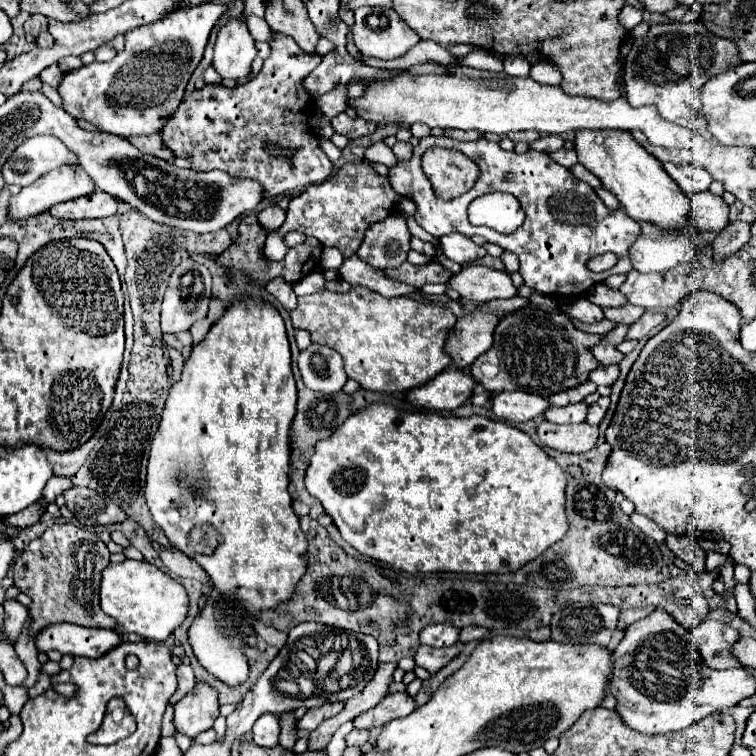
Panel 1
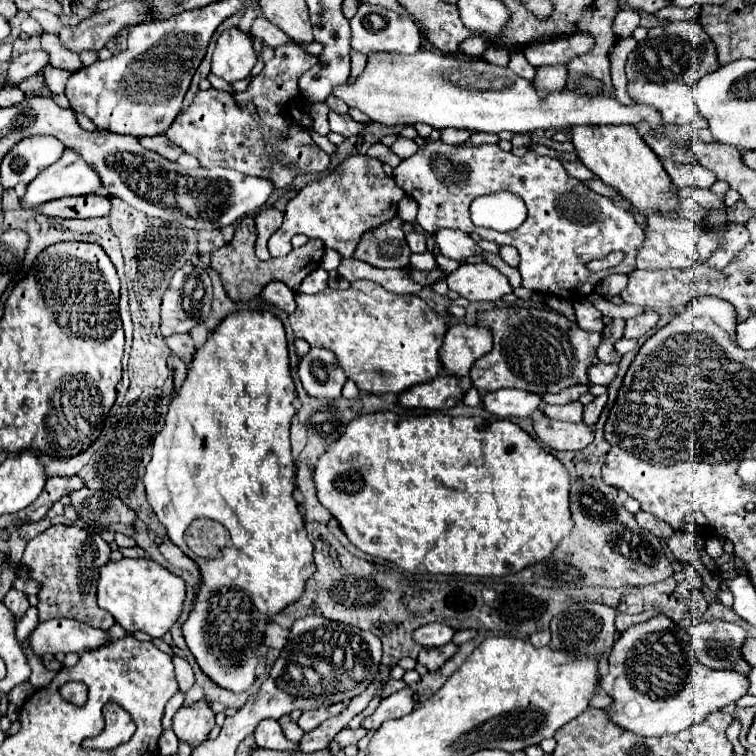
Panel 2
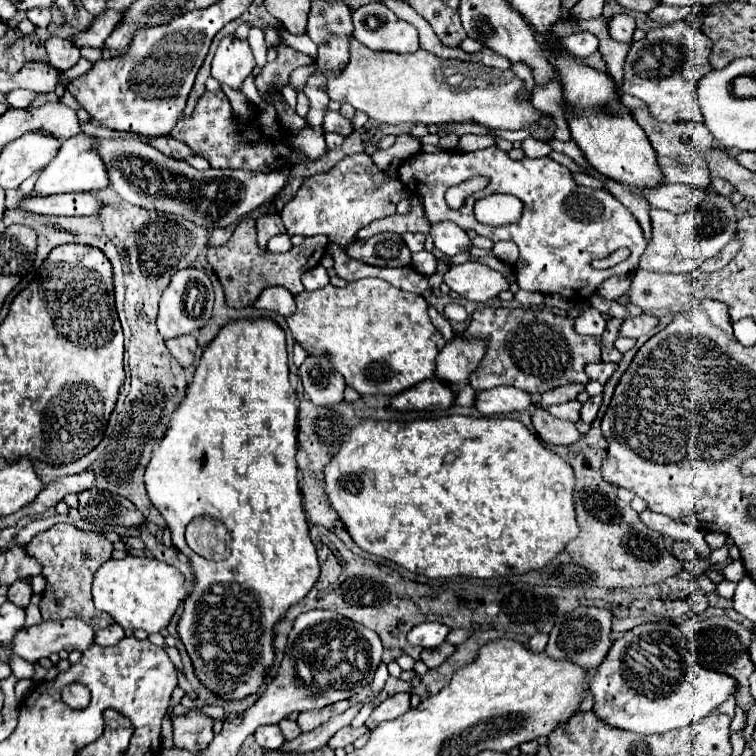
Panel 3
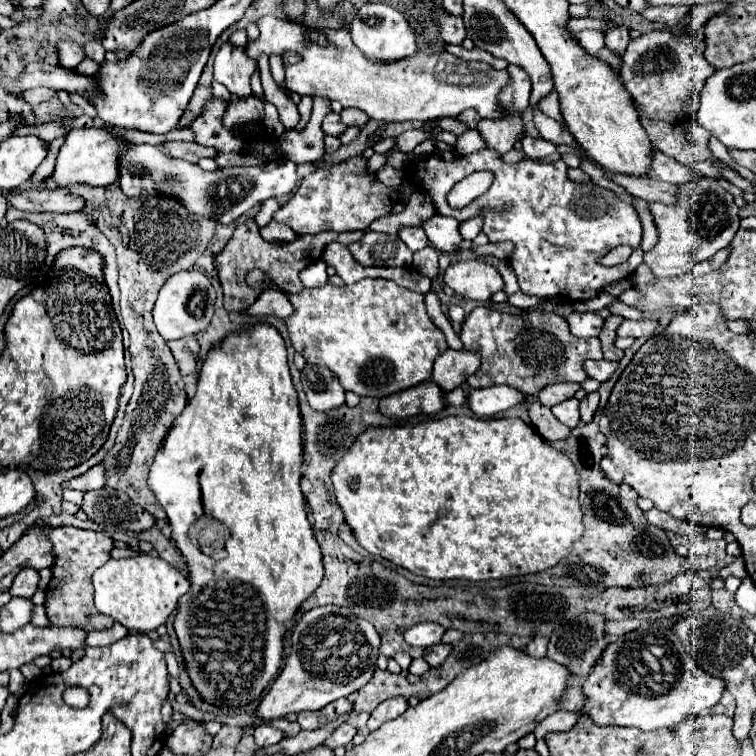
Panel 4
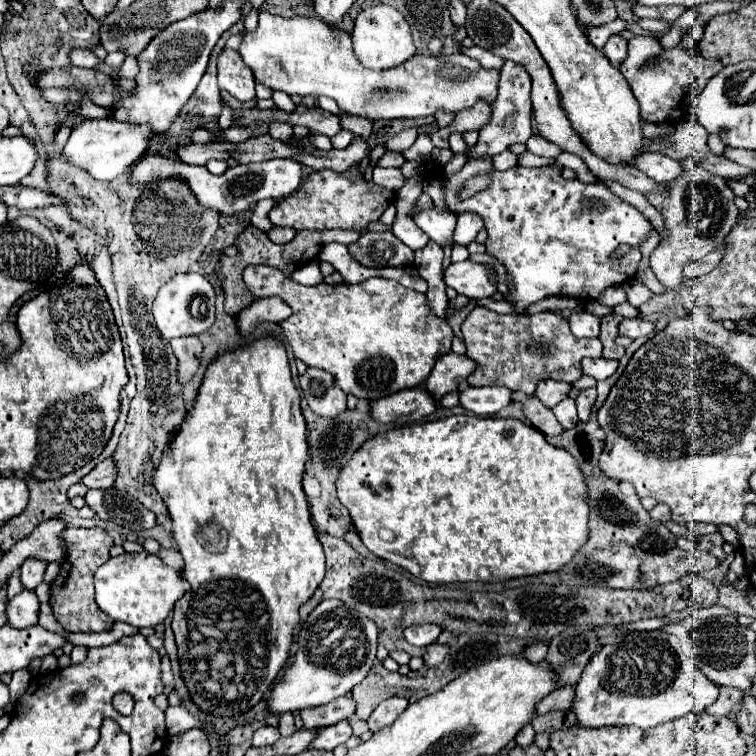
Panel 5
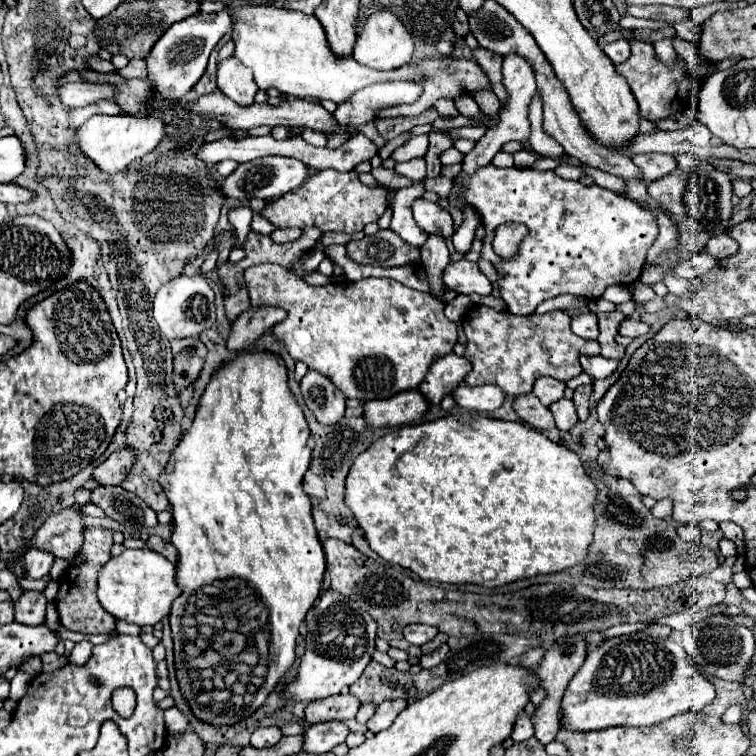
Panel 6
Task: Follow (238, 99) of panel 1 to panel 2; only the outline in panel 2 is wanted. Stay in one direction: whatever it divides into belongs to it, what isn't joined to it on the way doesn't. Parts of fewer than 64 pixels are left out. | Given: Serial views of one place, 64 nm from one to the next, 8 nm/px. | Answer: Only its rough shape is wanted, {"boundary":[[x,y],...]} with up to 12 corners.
{"boundary":[[298,44],[246,90],[200,90],[168,128],[198,158],[274,190],[328,170],[292,124],[298,80],[318,58]]}

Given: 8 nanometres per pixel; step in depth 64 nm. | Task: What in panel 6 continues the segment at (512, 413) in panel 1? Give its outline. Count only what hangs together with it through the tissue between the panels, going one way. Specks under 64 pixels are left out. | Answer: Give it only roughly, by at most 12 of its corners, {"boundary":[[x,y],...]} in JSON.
{"boundary":[[458,386],[452,392],[458,406],[494,412],[504,404],[496,386]]}

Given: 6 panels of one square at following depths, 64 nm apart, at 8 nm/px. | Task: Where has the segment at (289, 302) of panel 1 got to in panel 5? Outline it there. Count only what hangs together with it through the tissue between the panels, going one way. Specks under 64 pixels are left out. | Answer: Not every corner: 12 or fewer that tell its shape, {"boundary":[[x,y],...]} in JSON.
{"boundary":[[278,296],[256,298],[238,314],[250,334],[258,322],[282,322],[292,310]]}

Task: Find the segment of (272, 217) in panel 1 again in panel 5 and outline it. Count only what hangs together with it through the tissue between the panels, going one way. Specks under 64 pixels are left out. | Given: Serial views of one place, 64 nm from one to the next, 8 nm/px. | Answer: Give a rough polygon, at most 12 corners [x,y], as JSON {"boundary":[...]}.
{"boundary":[[272,226],[268,238],[286,244],[296,236],[296,230]]}

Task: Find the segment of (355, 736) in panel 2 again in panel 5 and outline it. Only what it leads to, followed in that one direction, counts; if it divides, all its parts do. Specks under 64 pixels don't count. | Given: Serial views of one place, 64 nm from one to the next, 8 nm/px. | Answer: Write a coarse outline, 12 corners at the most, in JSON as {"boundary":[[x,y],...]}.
{"boundary":[[346,720],[320,728],[312,746],[334,750],[352,736]]}

